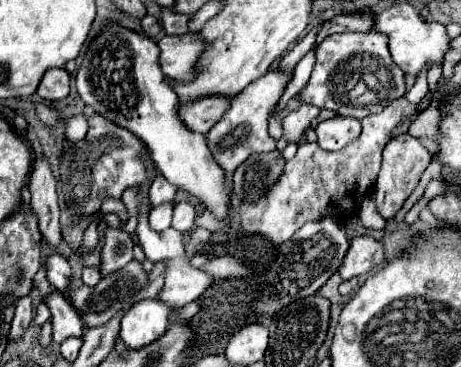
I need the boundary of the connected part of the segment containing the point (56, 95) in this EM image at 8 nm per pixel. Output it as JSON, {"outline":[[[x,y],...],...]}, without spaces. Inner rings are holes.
{"outline":[[[51,68],[41,80],[37,88],[37,96],[51,102],[63,100],[69,96],[69,84],[71,84],[71,76],[65,68]]]}

